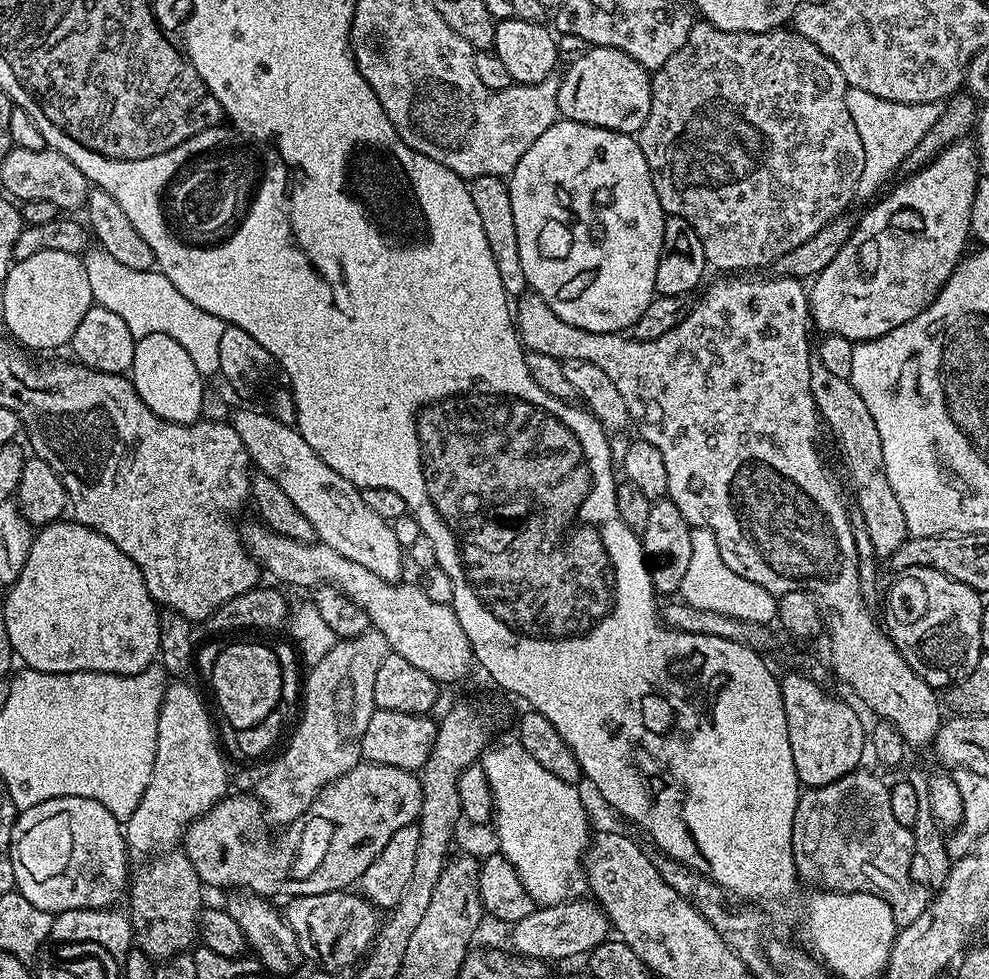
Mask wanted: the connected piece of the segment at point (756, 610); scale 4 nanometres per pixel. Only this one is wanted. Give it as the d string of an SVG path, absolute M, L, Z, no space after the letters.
M692 528L690 563L686 569L686 575L678 585L678 592L680 592L679 599L683 603L694 606L698 610L714 610L714 614L726 614L730 618L763 626L771 625L776 620L777 597L773 596L770 590L758 586L758 582L749 582L747 578L742 578L742 574L734 574L734 570L730 570L730 566L726 566L726 562L722 562L722 554L718 554L718 544L709 528Z

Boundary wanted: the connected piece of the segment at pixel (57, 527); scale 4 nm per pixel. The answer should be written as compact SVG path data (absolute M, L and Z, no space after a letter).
M61 518L54 524L43 525L33 535L30 558L26 558L26 566L22 566L22 574L18 578L18 582L14 582L7 592L8 597L4 600L2 614L6 618L6 631L10 633L10 646L13 653L19 659L21 656L24 659L23 663L29 668L39 672L105 672L119 676L133 676L157 663L160 655L160 643L158 642L160 612L156 601L146 590L146 582L142 578L138 566L134 566L134 562L130 562L130 558L126 558L126 554L122 554L122 550L118 550L118 546L114 546L114 542L110 542L110 538L90 530L85 524Z

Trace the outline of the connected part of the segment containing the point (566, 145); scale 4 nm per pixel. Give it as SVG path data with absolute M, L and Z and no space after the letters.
M559 119L514 166L512 175L507 177L508 193L510 194L510 206L514 210L514 230L518 232L518 258L522 258L522 274L526 274L526 282L531 291L538 293L570 326L578 326L582 330L591 332L615 332L623 333L631 329L638 318L642 318L642 310L650 306L652 297L657 295L655 288L655 275L658 272L659 258L663 246L663 226L666 213L662 210L662 202L658 202L658 194L654 190L654 182L650 174L650 166L646 166L646 154L642 154L640 141L635 135L627 132L615 132L598 126L590 126L582 122Z

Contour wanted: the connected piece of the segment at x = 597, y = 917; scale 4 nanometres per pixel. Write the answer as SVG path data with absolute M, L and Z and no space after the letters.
M588 898L570 900L567 904L537 907L526 918L511 925L513 953L535 960L572 960L575 956L587 957L601 942L609 939L608 913Z

